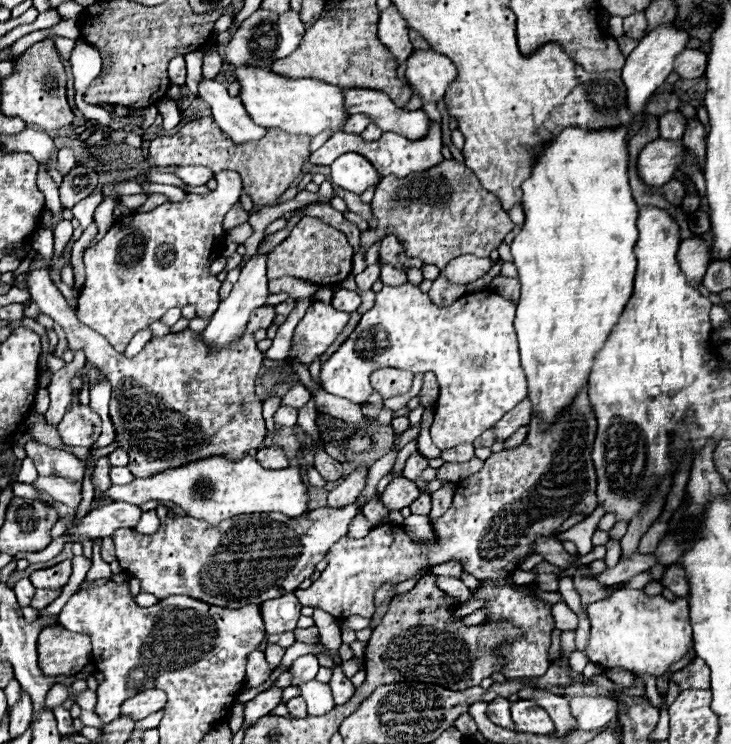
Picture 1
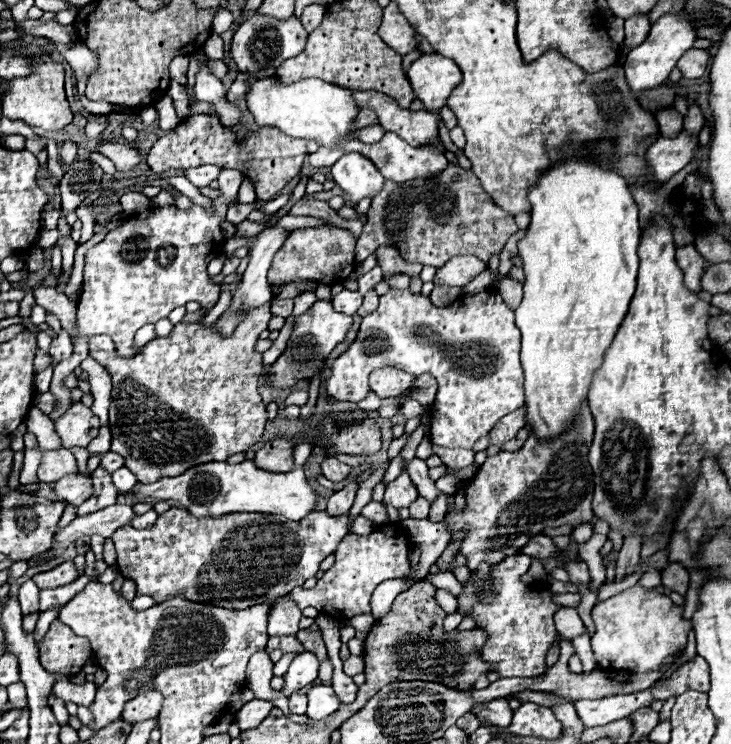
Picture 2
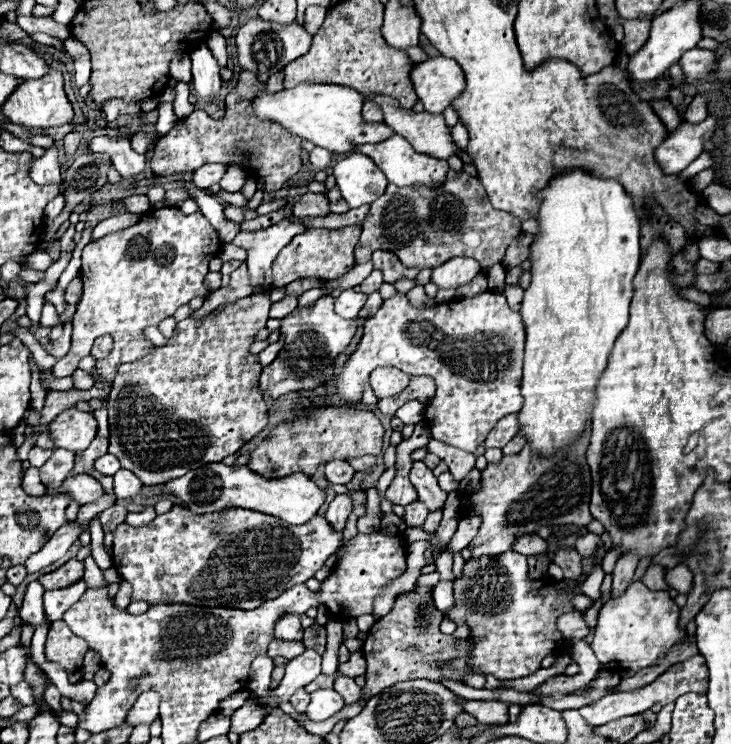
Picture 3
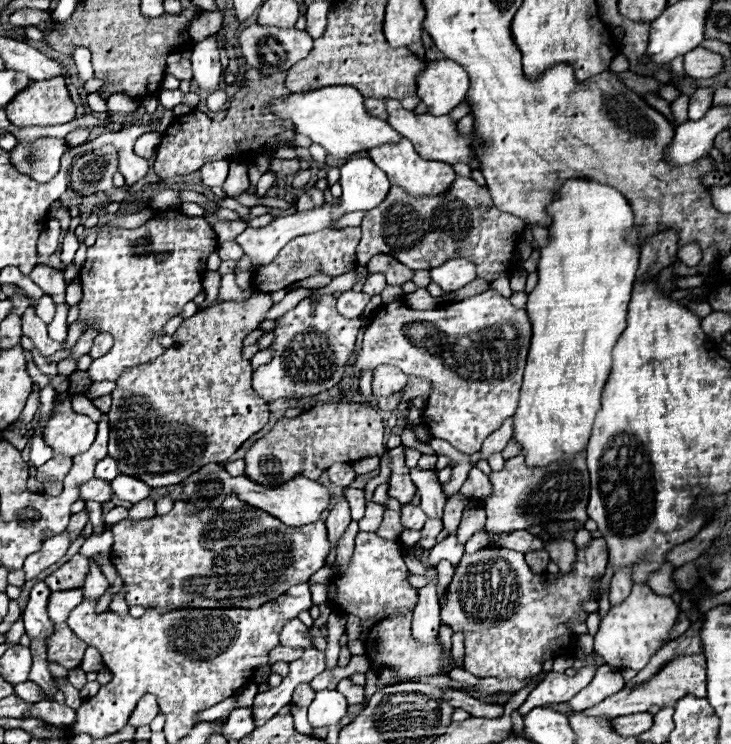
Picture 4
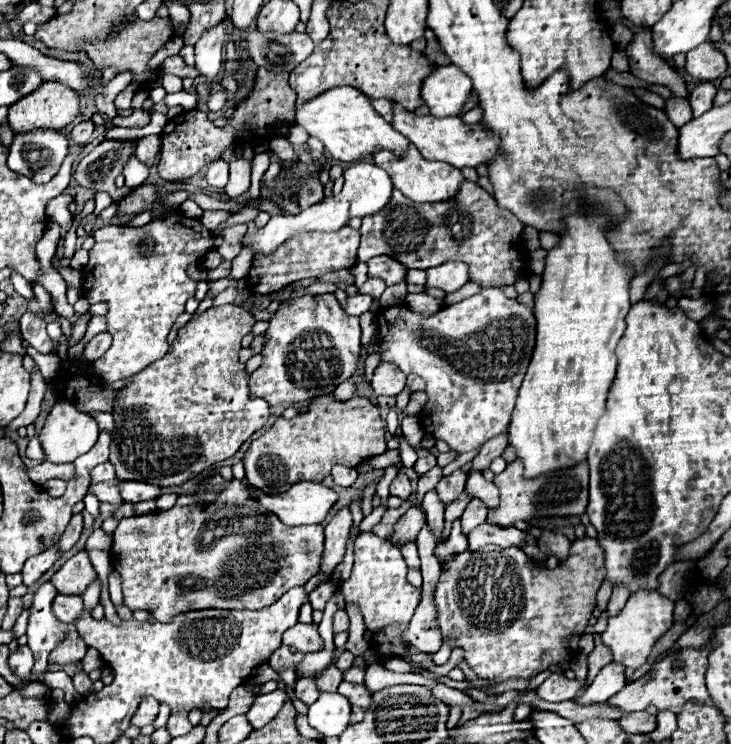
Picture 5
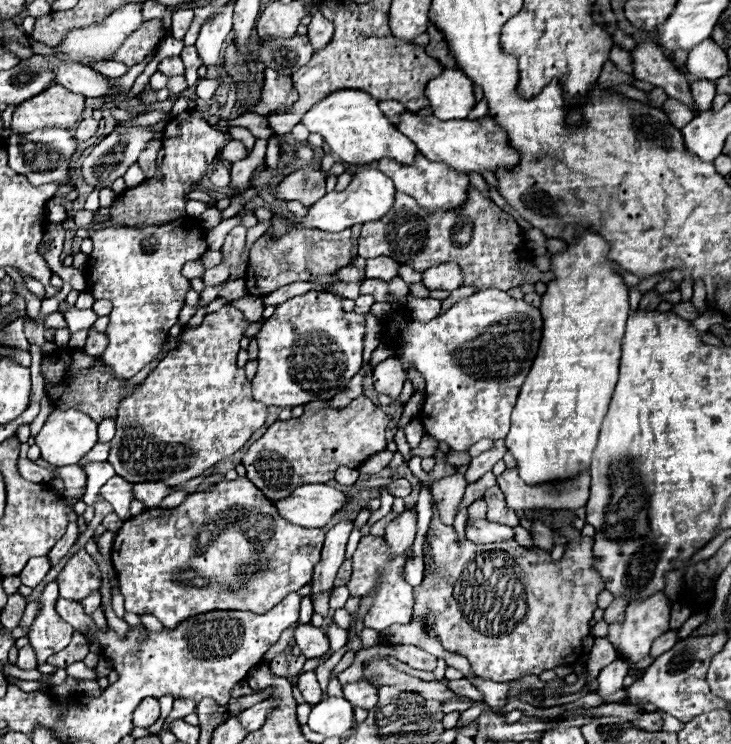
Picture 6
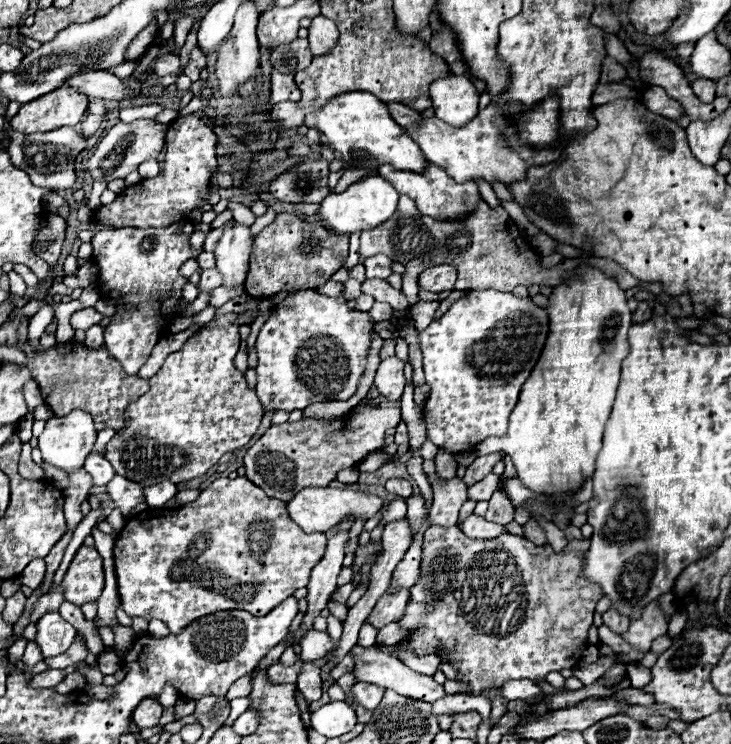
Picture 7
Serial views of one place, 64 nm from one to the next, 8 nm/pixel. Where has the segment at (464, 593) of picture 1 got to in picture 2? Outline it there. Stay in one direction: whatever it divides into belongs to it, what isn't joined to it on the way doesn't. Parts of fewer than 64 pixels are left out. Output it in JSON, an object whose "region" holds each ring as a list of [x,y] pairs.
{"region":[[[450,572],[428,574],[426,580],[430,580],[430,582],[432,582],[436,588],[440,588],[440,590],[452,592],[454,596],[460,596],[460,592],[462,592],[462,582],[458,582],[458,580],[454,578],[454,574],[450,574]]]}

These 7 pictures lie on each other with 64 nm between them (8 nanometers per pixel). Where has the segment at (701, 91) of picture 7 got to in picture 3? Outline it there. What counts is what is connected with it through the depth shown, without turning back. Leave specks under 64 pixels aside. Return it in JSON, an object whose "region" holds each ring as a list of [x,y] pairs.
{"region":[[[694,96],[694,100],[690,102],[690,106],[688,106],[686,112],[684,112],[684,122],[698,124],[698,122],[702,122],[706,116],[708,116],[706,98],[704,98],[704,96]]]}

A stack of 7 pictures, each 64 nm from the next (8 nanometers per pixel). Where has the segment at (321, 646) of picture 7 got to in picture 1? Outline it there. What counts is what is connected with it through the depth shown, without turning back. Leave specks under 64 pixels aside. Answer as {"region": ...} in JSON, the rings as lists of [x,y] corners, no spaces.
{"region":[[[288,592],[280,598],[260,604],[260,614],[266,624],[266,634],[282,634],[296,628],[300,618],[300,602],[294,592]]]}

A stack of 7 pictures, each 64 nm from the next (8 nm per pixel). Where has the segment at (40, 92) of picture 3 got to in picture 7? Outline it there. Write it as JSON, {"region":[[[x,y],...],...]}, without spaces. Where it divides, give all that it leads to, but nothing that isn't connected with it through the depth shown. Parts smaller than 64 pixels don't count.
{"region":[[[60,86],[28,104],[10,120],[10,128],[22,134],[48,132],[60,126],[76,126],[88,108],[88,98],[68,86]]]}

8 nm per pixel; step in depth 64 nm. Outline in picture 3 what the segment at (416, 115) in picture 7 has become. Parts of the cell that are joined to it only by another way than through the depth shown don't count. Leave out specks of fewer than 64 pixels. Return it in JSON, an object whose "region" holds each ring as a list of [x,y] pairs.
{"region":[[[364,102],[362,108],[362,120],[364,122],[382,122],[382,110],[374,102]]]}

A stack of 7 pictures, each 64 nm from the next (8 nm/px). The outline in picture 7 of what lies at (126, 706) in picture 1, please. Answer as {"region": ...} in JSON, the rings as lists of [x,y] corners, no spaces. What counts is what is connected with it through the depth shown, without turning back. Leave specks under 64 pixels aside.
{"region":[[[146,698],[140,702],[140,706],[132,712],[132,720],[138,728],[152,728],[158,724],[158,718],[162,716],[162,706],[154,702],[152,698]]]}

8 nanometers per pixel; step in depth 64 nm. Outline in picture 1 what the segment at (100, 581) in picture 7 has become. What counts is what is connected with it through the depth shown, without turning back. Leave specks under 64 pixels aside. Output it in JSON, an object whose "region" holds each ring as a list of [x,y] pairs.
{"region":[[[64,560],[52,568],[44,568],[44,570],[36,570],[30,574],[30,582],[34,584],[34,588],[46,588],[46,590],[58,590],[62,588],[68,578],[72,574],[72,564],[70,560]]]}

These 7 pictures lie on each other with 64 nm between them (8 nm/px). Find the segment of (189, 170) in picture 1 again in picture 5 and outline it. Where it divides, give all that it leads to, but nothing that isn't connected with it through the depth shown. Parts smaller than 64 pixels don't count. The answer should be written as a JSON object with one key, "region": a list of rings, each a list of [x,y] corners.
{"region":[[[214,160],[206,166],[206,182],[212,188],[224,188],[228,182],[228,162]]]}

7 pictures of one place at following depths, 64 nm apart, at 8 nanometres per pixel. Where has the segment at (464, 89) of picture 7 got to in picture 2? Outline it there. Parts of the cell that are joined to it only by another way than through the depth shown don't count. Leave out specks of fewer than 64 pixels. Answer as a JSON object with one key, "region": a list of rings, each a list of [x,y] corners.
{"region":[[[422,54],[412,62],[406,76],[426,110],[440,110],[446,106],[452,88],[462,82],[462,72],[456,62],[440,54]]]}

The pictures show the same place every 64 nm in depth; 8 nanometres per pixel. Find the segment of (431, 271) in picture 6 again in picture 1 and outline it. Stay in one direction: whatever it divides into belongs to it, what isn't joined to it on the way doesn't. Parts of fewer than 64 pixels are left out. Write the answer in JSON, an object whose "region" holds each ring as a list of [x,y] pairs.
{"region":[[[464,254],[458,256],[450,262],[450,266],[446,266],[442,270],[442,274],[456,284],[470,284],[478,278],[482,278],[490,268],[494,266],[492,258],[476,258],[472,254]]]}

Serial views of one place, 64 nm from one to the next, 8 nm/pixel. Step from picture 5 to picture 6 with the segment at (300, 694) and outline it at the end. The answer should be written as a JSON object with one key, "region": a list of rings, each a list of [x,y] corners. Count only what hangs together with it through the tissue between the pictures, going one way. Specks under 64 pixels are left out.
{"region":[[[310,670],[310,672],[302,672],[302,674],[298,676],[296,686],[298,686],[298,690],[300,690],[302,696],[304,696],[304,700],[306,700],[310,706],[314,706],[316,702],[320,702],[320,698],[322,698],[322,690],[320,690],[320,686],[318,686],[318,680],[316,680],[314,670]]]}

